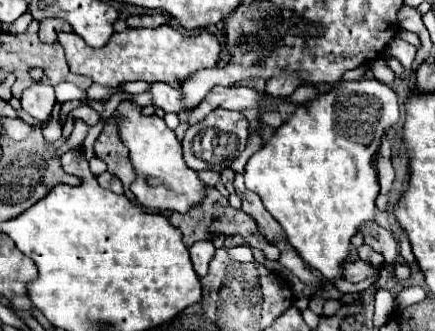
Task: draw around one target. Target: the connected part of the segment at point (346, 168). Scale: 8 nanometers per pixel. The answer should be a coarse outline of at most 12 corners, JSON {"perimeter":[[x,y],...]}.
{"perimeter":[[376,79],[300,105],[246,163],[324,279],[378,213],[398,119]]}

